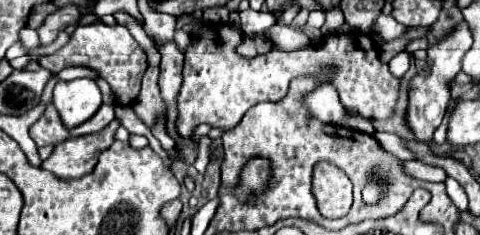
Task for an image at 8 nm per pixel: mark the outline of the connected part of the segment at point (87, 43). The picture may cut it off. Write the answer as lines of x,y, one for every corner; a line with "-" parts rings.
97,21
97,23
85,25
85,27
77,25
69,43
63,49
59,49
57,53
53,53
49,57
41,57
39,65
53,71
53,73
59,73
63,67
69,67
69,65
91,67
103,79
107,79
107,83
111,85
111,89
117,95
121,105
131,105
139,95
141,75
147,69
147,55
137,45
137,41
133,39
133,35
129,33
129,29
125,25
111,25
109,27
101,21

